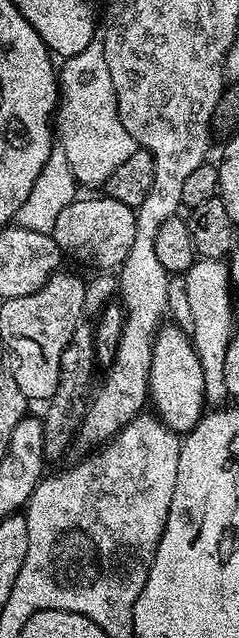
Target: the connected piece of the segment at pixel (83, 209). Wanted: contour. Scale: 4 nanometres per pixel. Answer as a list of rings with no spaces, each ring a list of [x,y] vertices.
[[[106,194],[100,197],[74,199],[59,212],[52,235],[64,255],[71,255],[81,262],[93,264],[94,269],[107,272],[120,267],[129,254],[135,242],[137,213],[134,207]]]

